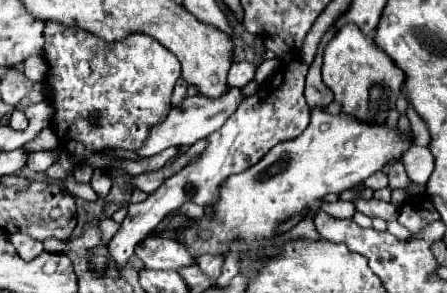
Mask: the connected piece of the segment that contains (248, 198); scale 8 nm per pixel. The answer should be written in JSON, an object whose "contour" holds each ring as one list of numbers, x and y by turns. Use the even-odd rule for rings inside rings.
{"contour":[[323,107,311,109,311,121,299,137,279,143,263,157,255,167,231,175,223,187,221,197,213,205,215,217,201,219,197,227,181,231,181,241,205,241,215,239,215,245,225,249,231,241,261,241,275,239,275,227,295,213,309,207,311,211,321,205,321,197,327,193,341,193,357,183,363,183,375,171,381,171,391,161,399,161,401,155,413,145,413,133,401,133,399,127,369,125,353,115,329,115]]}

